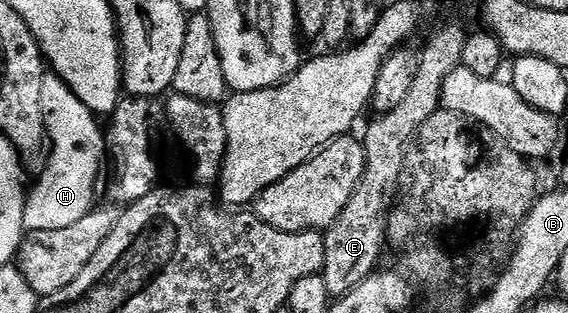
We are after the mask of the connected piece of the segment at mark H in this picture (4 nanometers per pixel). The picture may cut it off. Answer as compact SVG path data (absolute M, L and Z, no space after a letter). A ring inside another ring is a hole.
M53 71L44 72L41 79L41 111L43 112L43 118L45 119L45 127L47 128L47 140L46 144L51 145L51 154L47 157L47 166L43 169L43 174L39 177L39 182L35 185L35 190L30 190L27 197L27 214L23 220L23 227L27 233L33 231L54 231L61 227L69 227L72 223L78 223L81 219L85 219L85 215L89 215L91 210L96 208L97 200L95 201L95 184L99 181L99 168L105 165L105 154L107 153L107 142L105 140L105 129L101 124L99 126L100 118L96 114L92 113L89 107L85 107L85 103L81 103L81 99L77 99L77 95L73 95L73 91L67 86L63 80L56 75Z

